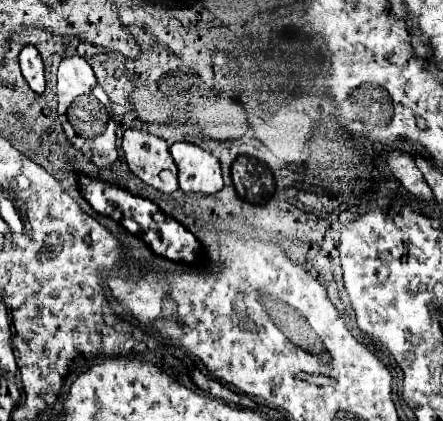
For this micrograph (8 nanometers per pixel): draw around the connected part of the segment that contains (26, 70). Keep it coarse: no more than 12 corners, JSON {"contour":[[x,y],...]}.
{"contour":[[32,44],[22,48],[20,68],[36,94],[44,92],[44,64]]}

